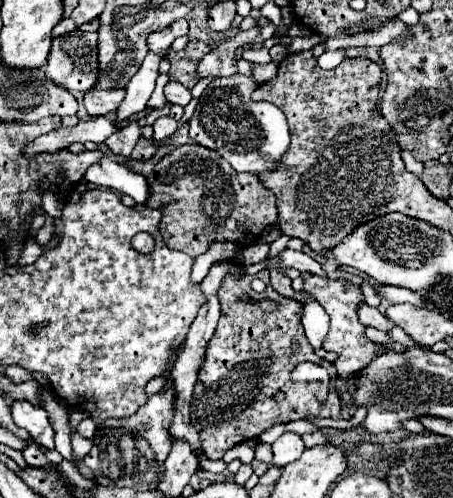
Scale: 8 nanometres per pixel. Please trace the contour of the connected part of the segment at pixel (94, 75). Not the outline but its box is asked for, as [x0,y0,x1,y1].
[44,30,100,94]

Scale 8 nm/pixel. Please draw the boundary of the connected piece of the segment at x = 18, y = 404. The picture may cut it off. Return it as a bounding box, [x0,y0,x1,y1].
[10,400,54,448]

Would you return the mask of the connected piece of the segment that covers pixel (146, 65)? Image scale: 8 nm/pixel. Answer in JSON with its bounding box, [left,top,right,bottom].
[116,52,160,128]

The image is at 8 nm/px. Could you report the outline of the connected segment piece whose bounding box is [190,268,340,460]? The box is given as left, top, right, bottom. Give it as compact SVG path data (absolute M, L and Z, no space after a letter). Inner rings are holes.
M262 268L256 276L226 276L222 280L222 286L218 290L218 298L222 304L222 318L218 322L218 328L208 344L206 350L206 360L198 372L198 380L194 386L194 394L192 394L192 404L190 404L190 418L192 424L196 426L198 434L200 434L200 442L202 442L202 450L210 460L220 460L224 456L226 450L230 450L232 446L250 440L250 438L258 438L266 428L274 426L274 424L282 424L282 422L290 422L290 420L300 420L300 418L330 418L336 416L340 412L340 398L338 394L328 394L328 398L324 402L320 402L316 398L316 384L304 384L304 382L292 382L290 380L290 372L292 368L300 362L300 360L314 360L320 362L320 358L314 354L314 350L310 348L310 344L306 342L304 336L304 328L302 328L302 308L304 304L298 300L290 300L284 296L276 298L274 288L270 286L270 272L266 268ZM254 278L260 278L266 282L266 290L264 292L254 292L250 290L250 282ZM240 296L250 296L250 302L242 302ZM260 298L270 298L276 300L278 304L282 304L280 310L276 312L264 312L256 300ZM292 340L298 340L302 350L294 356L290 350ZM282 390L286 394L284 402L274 402L272 394Z

